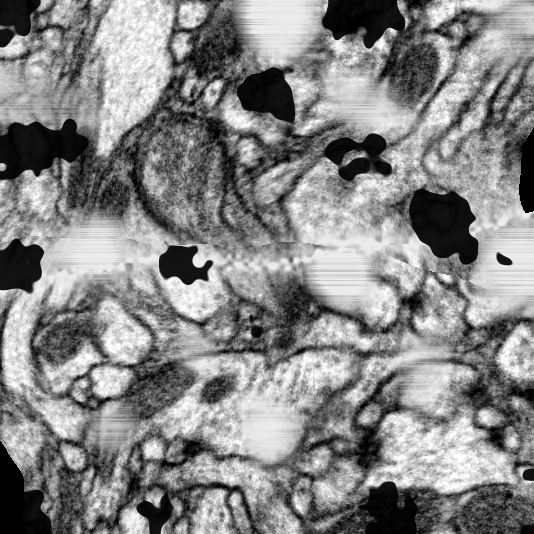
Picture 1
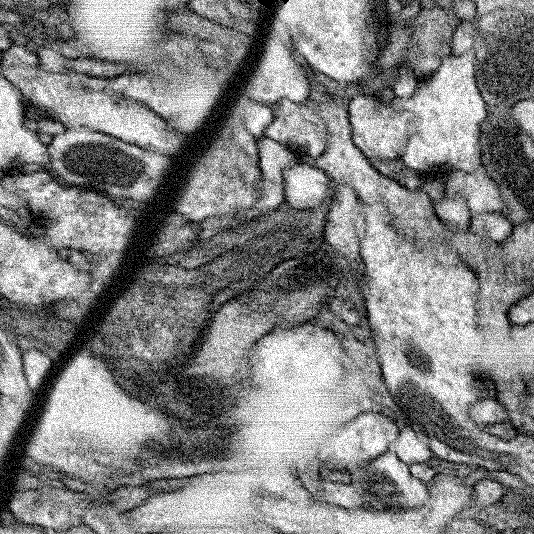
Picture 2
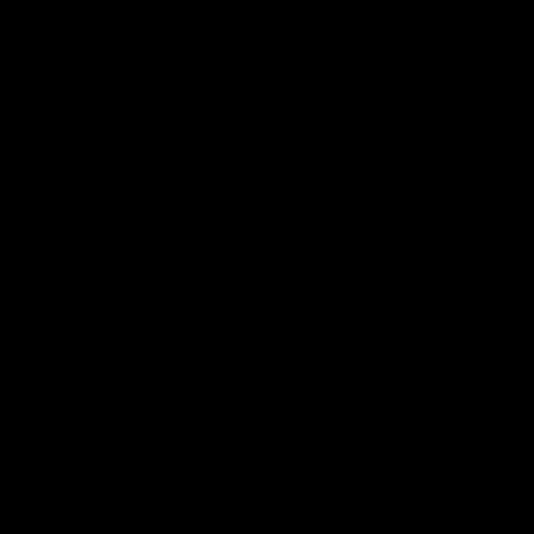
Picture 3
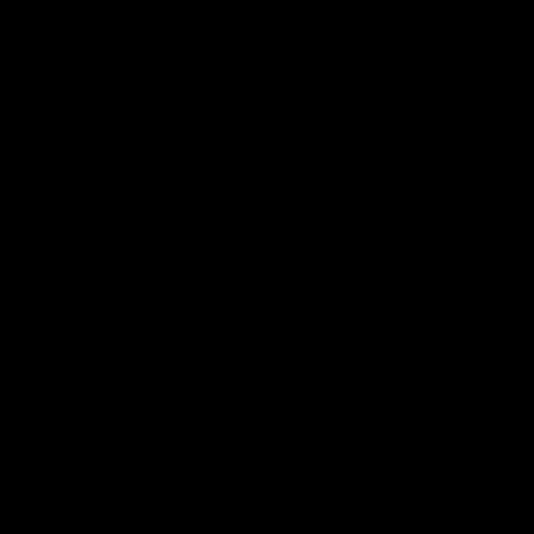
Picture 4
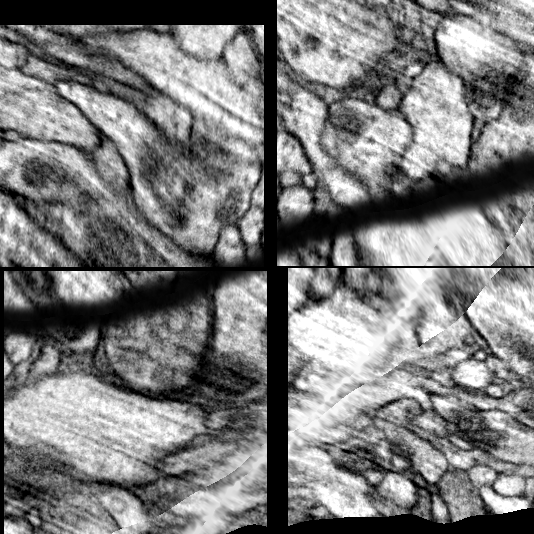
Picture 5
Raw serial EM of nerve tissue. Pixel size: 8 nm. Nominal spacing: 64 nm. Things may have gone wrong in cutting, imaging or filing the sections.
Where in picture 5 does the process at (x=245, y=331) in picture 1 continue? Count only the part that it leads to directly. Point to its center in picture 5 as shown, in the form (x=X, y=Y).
(x=345, y=256)

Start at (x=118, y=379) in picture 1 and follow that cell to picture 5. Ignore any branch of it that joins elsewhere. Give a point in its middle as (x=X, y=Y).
(x=471, y=374)

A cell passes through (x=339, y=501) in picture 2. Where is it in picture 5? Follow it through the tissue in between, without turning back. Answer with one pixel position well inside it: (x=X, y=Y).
(x=431, y=422)

